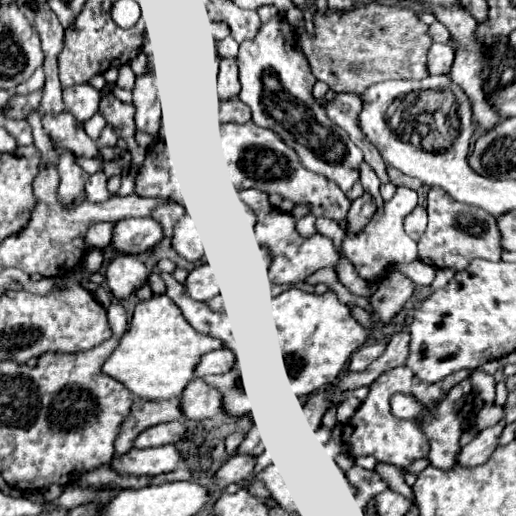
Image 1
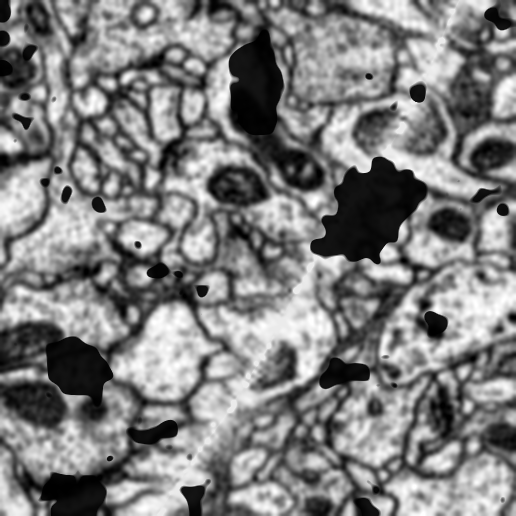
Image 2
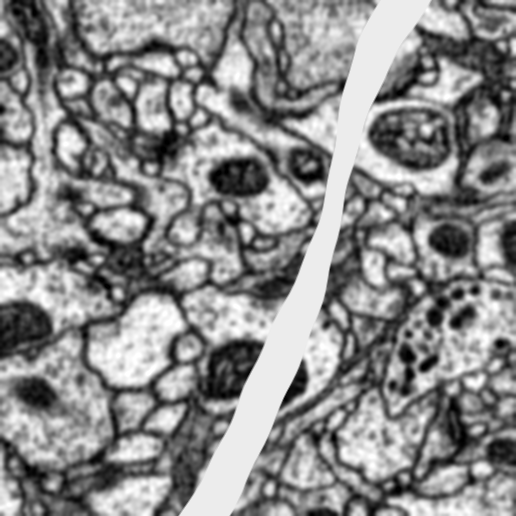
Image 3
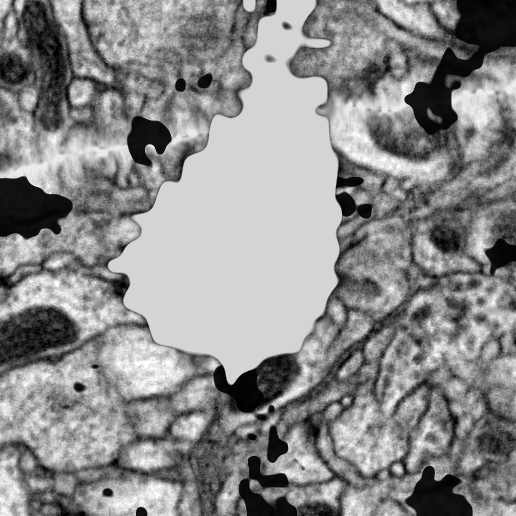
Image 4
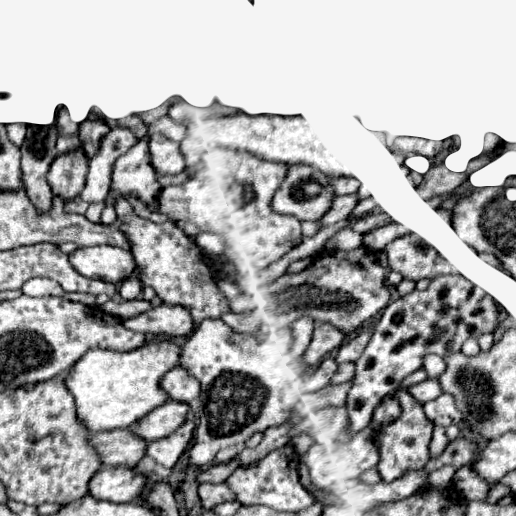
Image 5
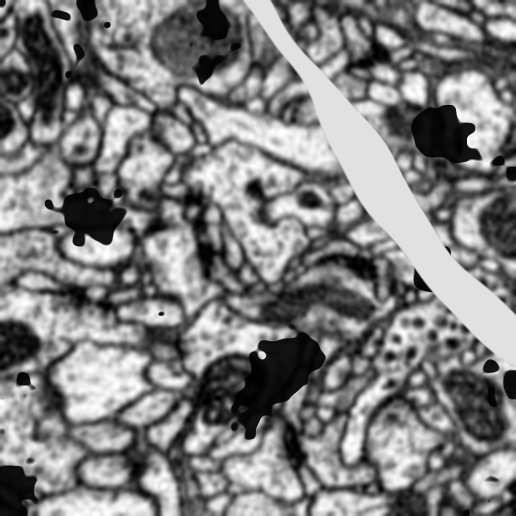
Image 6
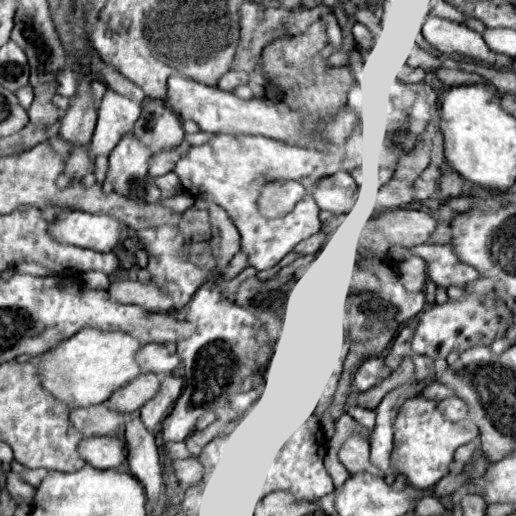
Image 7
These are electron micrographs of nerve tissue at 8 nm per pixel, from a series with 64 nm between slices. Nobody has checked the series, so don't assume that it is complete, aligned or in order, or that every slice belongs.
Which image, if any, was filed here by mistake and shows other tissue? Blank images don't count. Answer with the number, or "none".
none

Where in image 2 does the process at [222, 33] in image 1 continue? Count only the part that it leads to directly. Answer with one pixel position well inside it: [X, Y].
[176, 55]

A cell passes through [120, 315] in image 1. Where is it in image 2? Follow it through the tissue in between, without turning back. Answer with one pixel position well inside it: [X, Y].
[133, 315]

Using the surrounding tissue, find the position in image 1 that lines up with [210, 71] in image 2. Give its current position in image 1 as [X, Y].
[240, 54]

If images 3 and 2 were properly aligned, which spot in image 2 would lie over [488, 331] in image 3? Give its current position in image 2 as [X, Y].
[478, 317]

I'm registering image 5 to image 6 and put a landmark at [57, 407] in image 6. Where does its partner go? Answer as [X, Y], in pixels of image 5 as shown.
[62, 419]

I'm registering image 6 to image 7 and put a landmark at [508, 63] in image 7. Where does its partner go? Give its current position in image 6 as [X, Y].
[503, 50]

